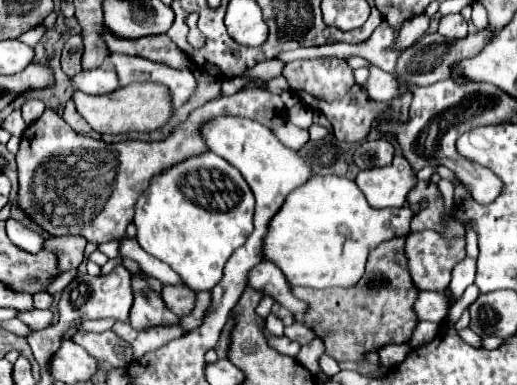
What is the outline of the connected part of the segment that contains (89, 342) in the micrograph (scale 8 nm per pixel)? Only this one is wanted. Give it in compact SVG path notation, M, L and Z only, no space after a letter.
M74 331L70 339L82 345L94 359L112 363L112 367L124 367L132 361L130 345L118 339L112 331L90 333L90 331Z

